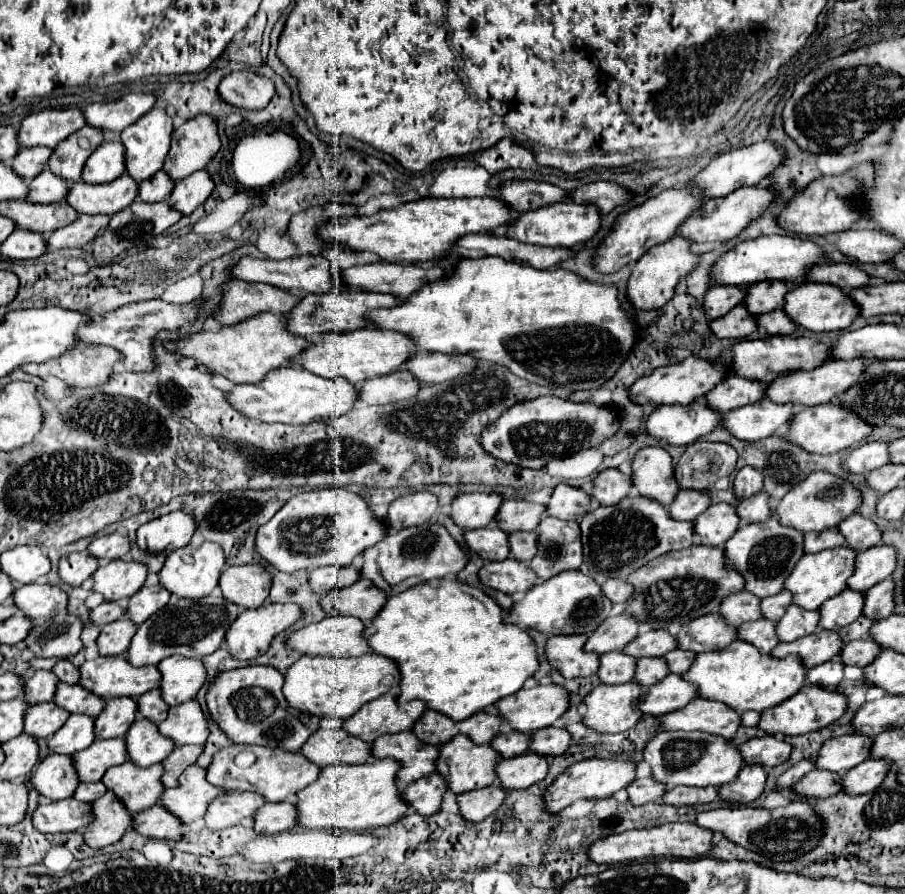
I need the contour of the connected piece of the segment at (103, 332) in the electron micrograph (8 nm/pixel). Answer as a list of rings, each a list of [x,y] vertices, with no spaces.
[[[161,299],[131,303],[131,305],[125,305],[117,311],[107,313],[103,317],[103,321],[91,321],[91,325],[87,325],[87,329],[83,329],[83,333],[79,333],[79,337],[83,337],[85,343],[107,345],[107,347],[113,347],[119,353],[123,353],[123,363],[125,363],[127,371],[147,373],[147,371],[155,369],[155,361],[153,361],[155,335],[159,331],[177,331],[181,327],[191,325],[199,317],[201,303],[203,303],[201,299],[195,299],[187,305],[175,305],[175,303],[167,303]]]

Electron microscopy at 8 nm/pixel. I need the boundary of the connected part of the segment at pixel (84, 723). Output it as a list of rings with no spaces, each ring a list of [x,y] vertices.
[[[71,715],[63,729],[59,729],[49,741],[47,747],[51,753],[59,755],[73,755],[75,751],[87,749],[95,739],[93,733],[93,719],[83,715]]]

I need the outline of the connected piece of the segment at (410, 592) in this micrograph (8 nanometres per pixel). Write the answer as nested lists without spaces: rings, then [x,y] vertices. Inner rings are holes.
[[[457,579],[425,581],[401,593],[391,593],[377,617],[365,625],[363,637],[373,653],[389,657],[397,663],[401,673],[401,693],[397,697],[399,703],[421,699],[427,709],[439,711],[453,721],[463,721],[491,707],[495,701],[513,695],[539,667],[533,639],[517,625],[503,625],[501,607],[495,599]]]

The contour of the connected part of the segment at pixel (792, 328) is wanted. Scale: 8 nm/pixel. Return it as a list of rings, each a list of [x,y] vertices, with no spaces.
[[[775,309],[771,313],[759,315],[757,321],[759,321],[759,327],[765,329],[769,335],[791,335],[799,329],[797,323],[793,323],[783,309]]]

